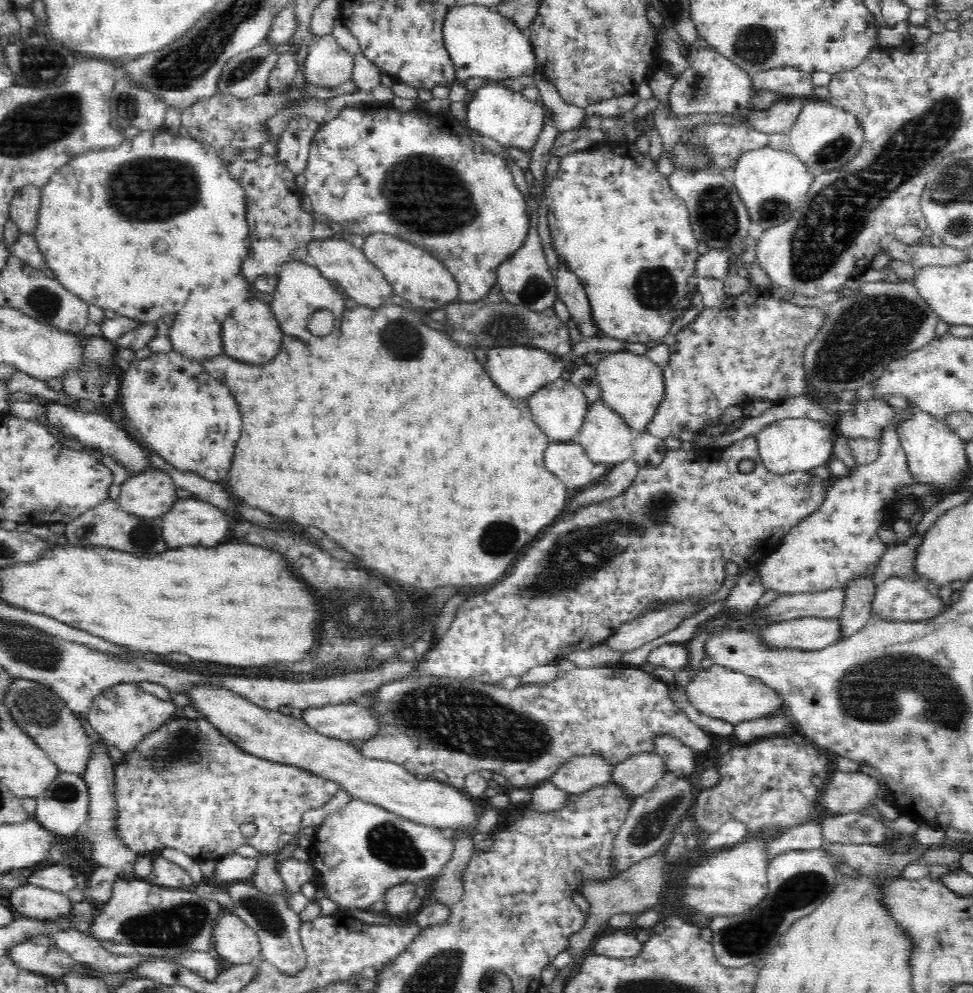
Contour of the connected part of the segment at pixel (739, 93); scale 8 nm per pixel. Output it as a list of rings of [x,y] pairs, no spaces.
[[[699,47],[689,58],[690,65],[675,80],[669,91],[669,105],[676,117],[700,113],[738,112],[750,109],[753,92],[749,74],[714,48]]]

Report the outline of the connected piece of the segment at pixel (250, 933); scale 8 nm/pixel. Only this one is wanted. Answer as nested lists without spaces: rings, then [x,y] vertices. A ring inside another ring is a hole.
[[[223,912],[213,928],[213,952],[232,965],[246,964],[261,952],[258,935],[239,916]]]

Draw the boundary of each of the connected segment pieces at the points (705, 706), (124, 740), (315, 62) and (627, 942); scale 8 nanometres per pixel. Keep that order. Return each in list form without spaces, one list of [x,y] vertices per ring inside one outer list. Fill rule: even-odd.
[[[712,665],[692,676],[684,687],[691,705],[704,716],[732,724],[759,719],[772,719],[789,713],[786,701],[776,689],[764,684],[755,676],[742,674],[726,667]]]
[[[117,684],[105,688],[97,694],[88,711],[88,722],[110,746],[118,748],[124,755],[132,752],[146,736],[157,732],[162,726],[171,722],[177,714],[177,706],[170,701],[147,693],[138,684]]]
[[[332,34],[322,36],[322,38],[313,37],[312,40],[310,40],[303,70],[310,83],[314,83],[322,87],[337,87],[350,80],[352,71],[352,54],[338,45]]]
[[[620,932],[604,934],[594,938],[588,953],[607,957],[634,957],[639,952],[643,942],[637,939],[636,934]]]

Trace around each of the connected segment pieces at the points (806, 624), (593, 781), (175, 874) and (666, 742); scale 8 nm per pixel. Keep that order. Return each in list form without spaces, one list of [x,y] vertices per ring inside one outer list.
[[[807,617],[766,627],[760,630],[760,637],[777,648],[818,651],[841,642],[842,628],[840,617]]]
[[[576,756],[547,780],[566,794],[582,794],[608,782],[613,768],[599,756]]]
[[[159,853],[152,854],[152,870],[150,870],[146,880],[152,884],[172,889],[186,888],[193,884],[192,878],[186,870],[177,866],[174,862],[166,860]]]
[[[669,736],[655,739],[655,753],[662,759],[665,774],[687,778],[696,770],[694,751]]]

